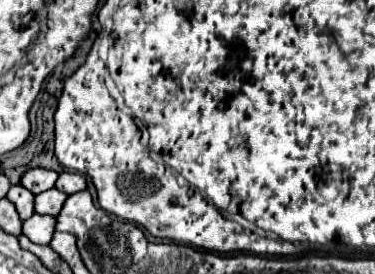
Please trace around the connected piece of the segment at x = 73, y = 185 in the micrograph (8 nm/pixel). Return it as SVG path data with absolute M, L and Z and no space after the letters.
M61 173L55 187L59 191L71 195L71 193L87 189L87 181L85 181L85 175L81 175L81 173Z

